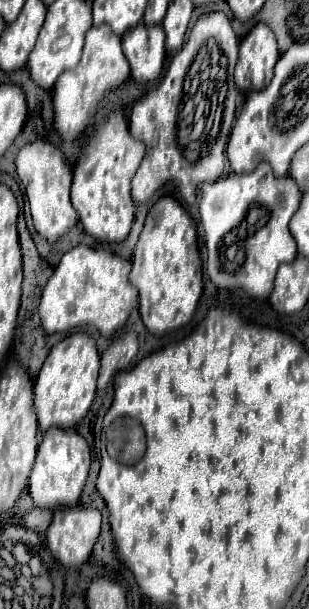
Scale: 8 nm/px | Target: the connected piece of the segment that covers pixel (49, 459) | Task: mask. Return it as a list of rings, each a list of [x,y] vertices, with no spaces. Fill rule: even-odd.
[[[51,428],[43,434],[43,440],[37,450],[37,460],[29,478],[29,494],[37,508],[59,508],[59,506],[77,506],[83,492],[91,464],[91,452],[87,440],[75,430]]]

